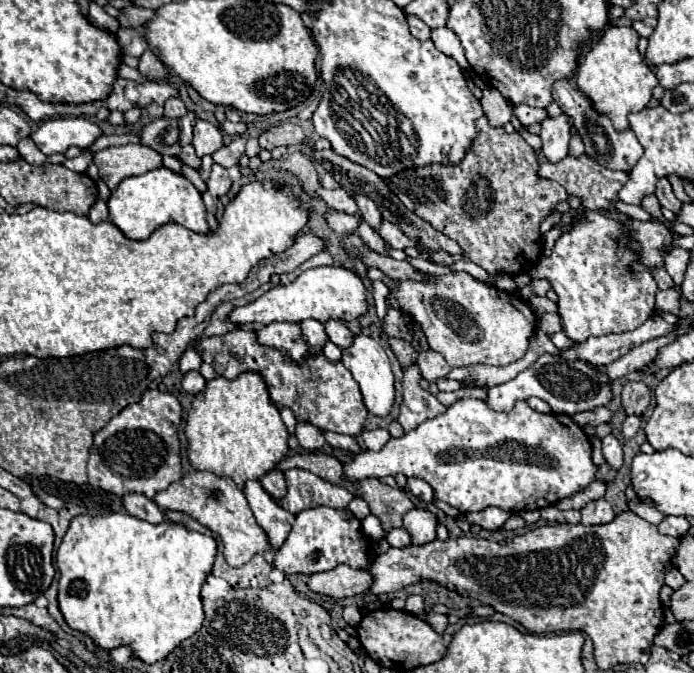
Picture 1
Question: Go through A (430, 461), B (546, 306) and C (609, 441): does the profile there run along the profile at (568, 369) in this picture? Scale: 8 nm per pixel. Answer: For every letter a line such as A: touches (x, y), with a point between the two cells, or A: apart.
A: touches (503, 411)
B: apart
C: apart

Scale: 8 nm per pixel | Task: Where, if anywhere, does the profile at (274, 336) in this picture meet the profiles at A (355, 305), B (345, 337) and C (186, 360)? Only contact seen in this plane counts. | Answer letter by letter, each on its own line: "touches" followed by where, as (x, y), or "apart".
A: touches (279, 321)
B: apart
C: apart

